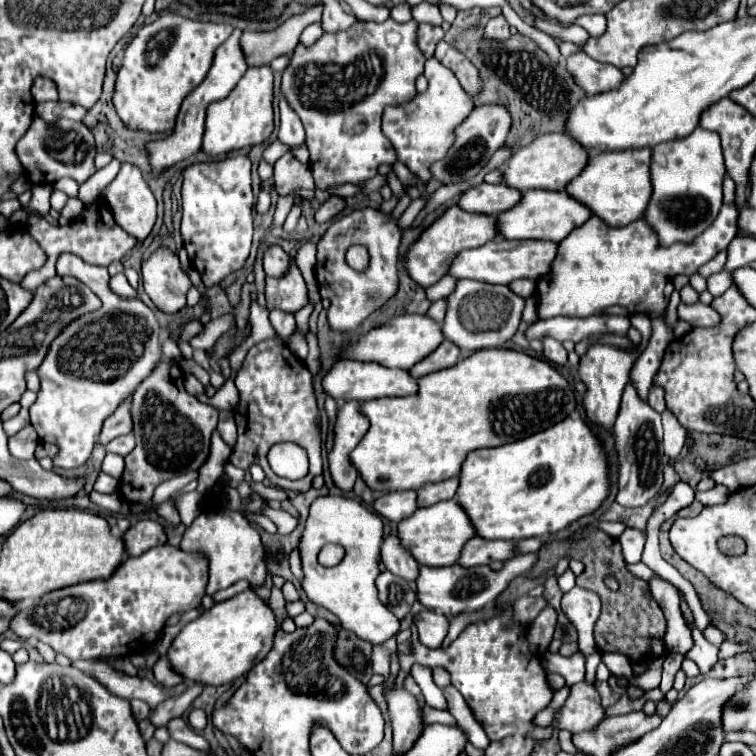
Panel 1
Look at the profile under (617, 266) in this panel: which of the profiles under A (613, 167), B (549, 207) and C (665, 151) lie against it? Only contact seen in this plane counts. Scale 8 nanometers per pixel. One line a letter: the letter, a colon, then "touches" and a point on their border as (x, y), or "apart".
A: touches (616, 226)
B: touches (574, 229)
C: touches (680, 241)

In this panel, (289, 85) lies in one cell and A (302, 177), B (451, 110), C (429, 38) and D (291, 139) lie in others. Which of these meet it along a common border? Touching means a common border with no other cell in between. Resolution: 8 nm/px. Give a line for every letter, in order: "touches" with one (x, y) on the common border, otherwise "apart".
A: touches (312, 174)
B: touches (382, 129)
C: touches (417, 44)
D: touches (298, 118)

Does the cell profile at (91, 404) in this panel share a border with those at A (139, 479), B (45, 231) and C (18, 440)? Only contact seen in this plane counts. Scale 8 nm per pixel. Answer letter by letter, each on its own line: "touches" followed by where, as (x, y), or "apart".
A: touches (143, 380)
B: touches (80, 258)
C: touches (34, 428)

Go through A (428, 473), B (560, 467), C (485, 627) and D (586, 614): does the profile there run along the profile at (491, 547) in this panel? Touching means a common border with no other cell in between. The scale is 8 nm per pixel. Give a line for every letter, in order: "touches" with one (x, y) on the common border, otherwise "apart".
A: apart
B: touches (496, 539)
C: apart
D: apart

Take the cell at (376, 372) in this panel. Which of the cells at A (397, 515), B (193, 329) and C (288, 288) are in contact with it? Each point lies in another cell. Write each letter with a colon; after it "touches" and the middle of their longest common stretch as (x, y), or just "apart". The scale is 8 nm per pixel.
A: apart
B: apart
C: apart

